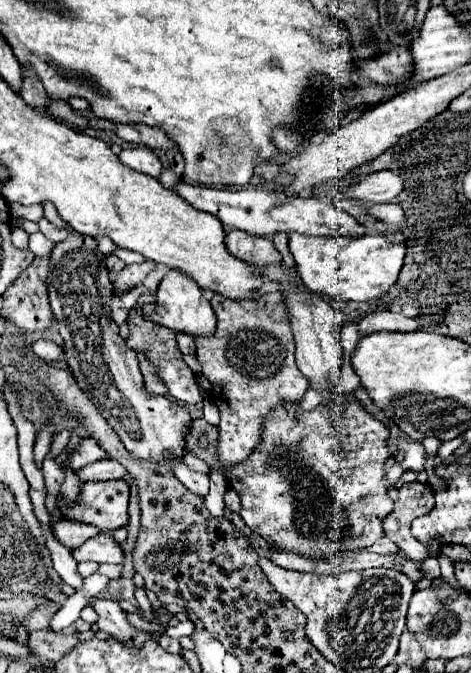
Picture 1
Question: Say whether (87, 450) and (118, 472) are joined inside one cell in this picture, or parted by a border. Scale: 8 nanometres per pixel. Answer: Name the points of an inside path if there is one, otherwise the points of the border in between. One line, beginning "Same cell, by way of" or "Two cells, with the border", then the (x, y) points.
Two cells, with the border (76, 472), (78, 471), (78, 469), (84, 468), (86, 465), (91, 465), (96, 461), (103, 460), (103, 458), (107, 458)

